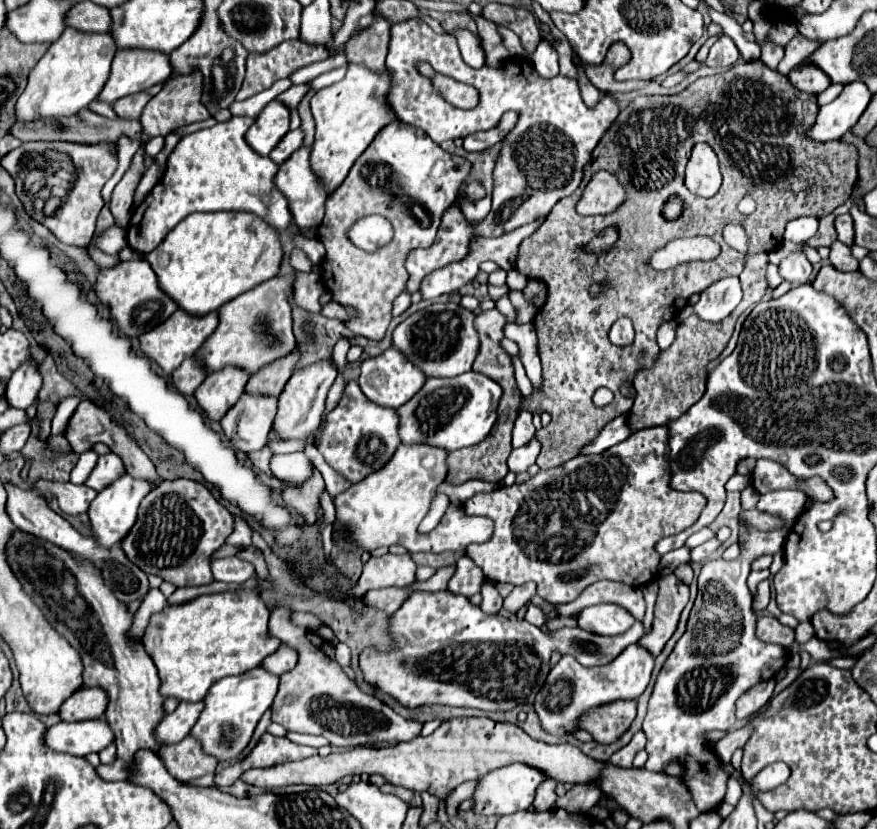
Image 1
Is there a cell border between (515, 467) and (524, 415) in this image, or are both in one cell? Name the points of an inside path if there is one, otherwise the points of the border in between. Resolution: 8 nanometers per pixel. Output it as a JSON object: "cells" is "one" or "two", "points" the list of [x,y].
{"cells":"two","points":[[513,450],[518,449],[518,447],[523,447],[524,445],[526,445],[526,443],[529,443],[534,438]]}

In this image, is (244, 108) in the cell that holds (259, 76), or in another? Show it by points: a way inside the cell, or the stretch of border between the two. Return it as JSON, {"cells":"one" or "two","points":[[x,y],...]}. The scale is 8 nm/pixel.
{"cells":"two","points":[[235,100],[243,101],[249,99],[269,89],[276,81],[289,78]]}

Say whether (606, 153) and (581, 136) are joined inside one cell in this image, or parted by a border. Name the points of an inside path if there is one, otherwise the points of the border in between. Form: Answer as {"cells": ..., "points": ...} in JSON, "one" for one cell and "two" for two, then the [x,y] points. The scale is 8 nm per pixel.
{"cells":"two","points":[[584,172],[584,167],[591,161],[594,149],[597,149],[598,143],[606,134],[606,131],[613,125]]}

